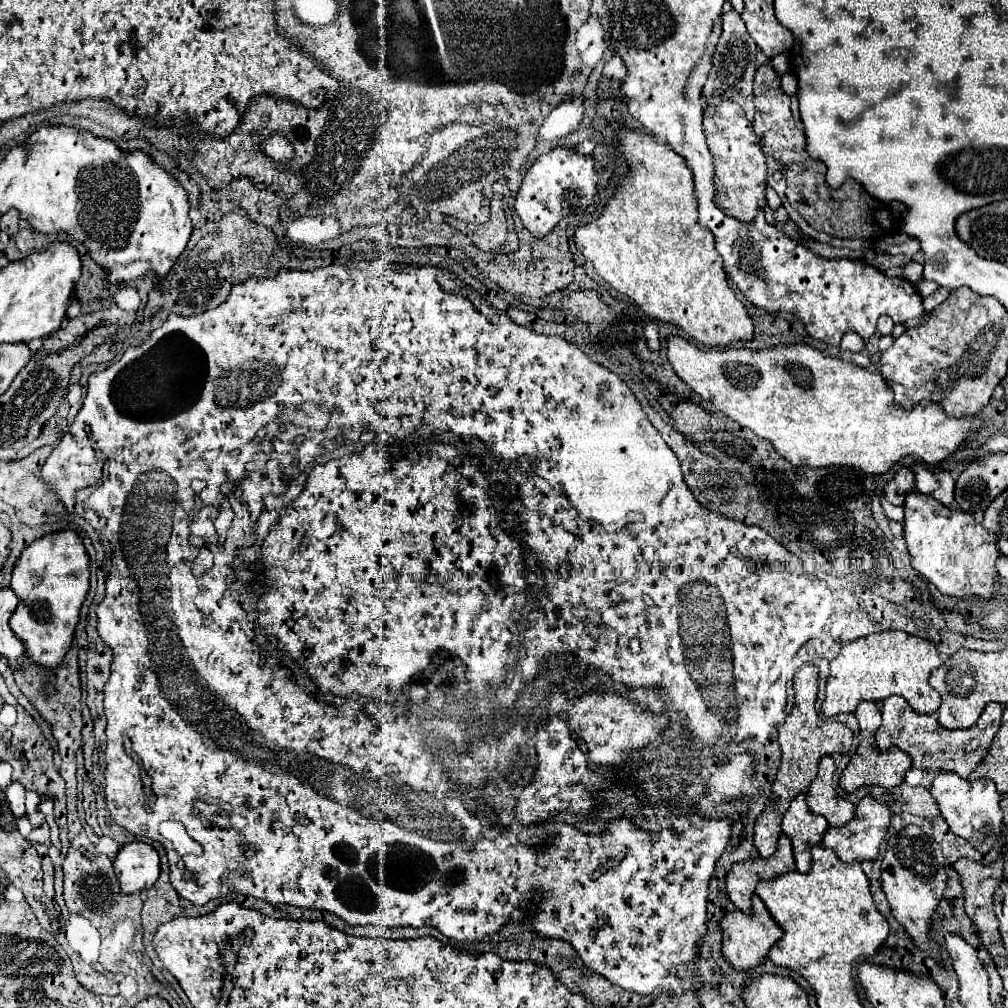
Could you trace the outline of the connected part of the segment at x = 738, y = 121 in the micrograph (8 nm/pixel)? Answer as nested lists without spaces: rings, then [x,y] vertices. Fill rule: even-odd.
[[[722,101],[718,107],[708,107],[704,111],[704,129],[716,165],[716,203],[726,215],[752,223],[756,213],[766,207],[766,155],[762,153],[762,139],[754,133],[742,107],[734,101]]]

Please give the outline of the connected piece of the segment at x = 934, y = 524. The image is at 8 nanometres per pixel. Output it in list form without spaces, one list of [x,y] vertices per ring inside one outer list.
[[[908,493],[906,503],[904,503],[904,537],[906,537],[910,557],[912,557],[912,567],[920,571],[930,583],[934,583],[942,595],[950,595],[950,597],[978,595],[984,599],[992,597],[994,581],[998,577],[998,571],[996,571],[996,559],[1000,557],[998,543],[992,533],[988,533],[986,529],[974,523],[974,517],[970,513],[952,515],[934,497],[920,495],[920,493]]]

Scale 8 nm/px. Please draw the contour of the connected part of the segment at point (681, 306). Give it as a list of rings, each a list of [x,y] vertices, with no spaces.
[[[616,129],[622,153],[630,165],[630,175],[620,183],[598,221],[578,227],[576,247],[592,261],[594,271],[618,293],[630,297],[650,319],[680,327],[702,345],[724,347],[734,341],[750,341],[754,323],[746,305],[728,285],[722,269],[722,257],[714,247],[714,237],[698,221],[698,201],[694,193],[692,171],[684,159],[668,145],[658,145],[652,135],[634,129]]]

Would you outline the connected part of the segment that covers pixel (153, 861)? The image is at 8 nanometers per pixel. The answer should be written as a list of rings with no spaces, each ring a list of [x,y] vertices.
[[[126,843],[114,859],[114,873],[122,893],[150,889],[160,875],[160,857],[148,843]]]

